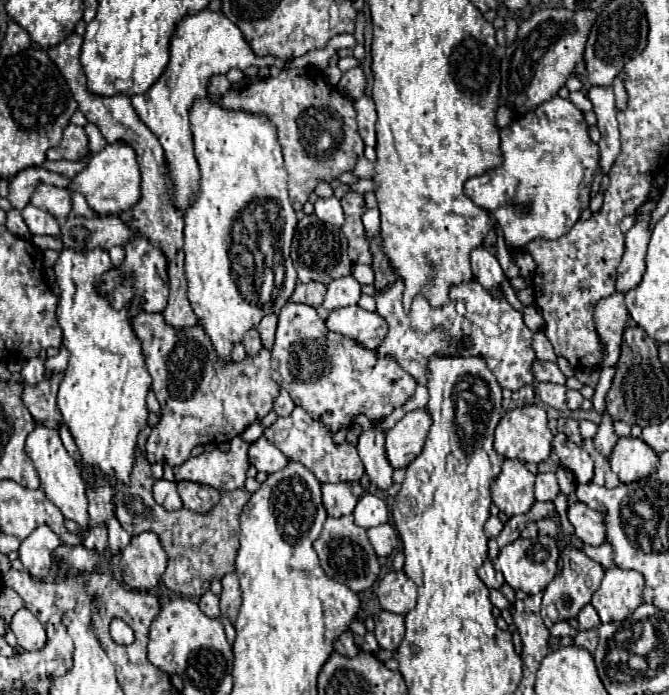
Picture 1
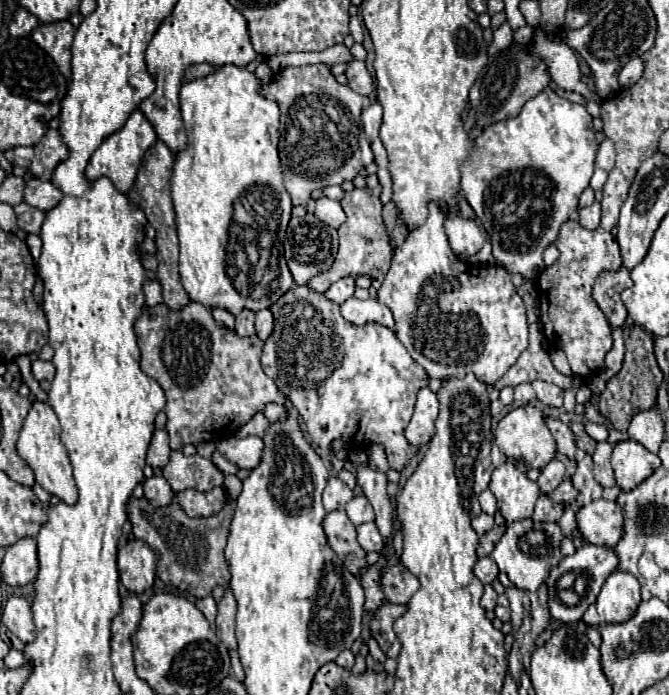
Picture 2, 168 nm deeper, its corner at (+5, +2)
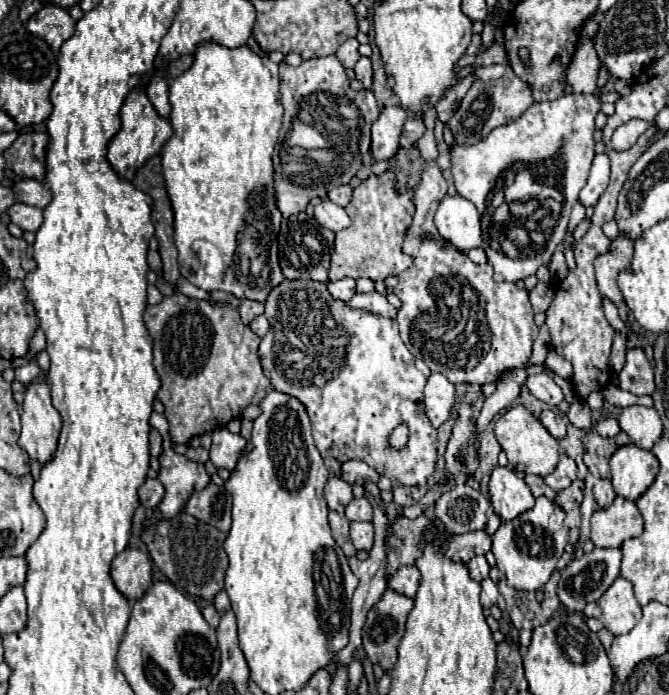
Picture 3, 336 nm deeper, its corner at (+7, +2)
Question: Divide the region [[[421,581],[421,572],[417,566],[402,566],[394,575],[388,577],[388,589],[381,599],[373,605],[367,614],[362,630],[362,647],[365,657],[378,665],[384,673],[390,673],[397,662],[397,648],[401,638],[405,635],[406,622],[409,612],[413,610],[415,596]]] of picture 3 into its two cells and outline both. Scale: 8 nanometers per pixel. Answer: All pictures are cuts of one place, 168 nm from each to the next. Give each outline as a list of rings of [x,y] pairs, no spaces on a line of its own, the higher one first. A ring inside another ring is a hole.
[[[402,566],[394,575],[388,577],[388,588],[396,593],[415,598],[421,581],[421,572],[417,566]]]
[[[388,588],[367,614],[362,630],[363,651],[370,663],[381,667],[384,673],[390,673],[397,662],[397,648],[401,638],[405,635],[406,622],[409,612],[413,610],[414,603],[414,598],[401,595],[394,589]]]

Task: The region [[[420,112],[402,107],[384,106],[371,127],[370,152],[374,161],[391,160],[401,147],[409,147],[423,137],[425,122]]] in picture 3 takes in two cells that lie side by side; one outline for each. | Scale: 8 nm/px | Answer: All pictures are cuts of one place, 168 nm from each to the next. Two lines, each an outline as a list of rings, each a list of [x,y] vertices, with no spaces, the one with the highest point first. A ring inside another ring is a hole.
[[[384,106],[380,110],[379,118],[371,127],[370,152],[374,161],[391,160],[399,149],[399,134],[403,129],[403,123],[410,119],[421,118],[420,112],[408,111],[402,107]]]
[[[417,118],[415,120],[410,119],[403,123],[403,129],[401,129],[401,133],[399,134],[399,149],[416,144],[416,142],[423,137],[426,131],[424,123],[422,118]]]

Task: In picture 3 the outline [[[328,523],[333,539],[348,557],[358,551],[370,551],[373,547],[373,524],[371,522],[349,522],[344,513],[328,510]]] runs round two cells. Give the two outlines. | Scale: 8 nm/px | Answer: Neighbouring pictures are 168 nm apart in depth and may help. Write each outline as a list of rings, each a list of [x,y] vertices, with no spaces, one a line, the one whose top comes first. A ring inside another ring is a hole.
[[[328,510],[328,523],[338,547],[343,550],[347,558],[355,556],[358,551],[350,539],[350,522],[347,516],[344,513]]]
[[[350,522],[350,539],[356,551],[370,551],[373,547],[373,524],[371,522]]]

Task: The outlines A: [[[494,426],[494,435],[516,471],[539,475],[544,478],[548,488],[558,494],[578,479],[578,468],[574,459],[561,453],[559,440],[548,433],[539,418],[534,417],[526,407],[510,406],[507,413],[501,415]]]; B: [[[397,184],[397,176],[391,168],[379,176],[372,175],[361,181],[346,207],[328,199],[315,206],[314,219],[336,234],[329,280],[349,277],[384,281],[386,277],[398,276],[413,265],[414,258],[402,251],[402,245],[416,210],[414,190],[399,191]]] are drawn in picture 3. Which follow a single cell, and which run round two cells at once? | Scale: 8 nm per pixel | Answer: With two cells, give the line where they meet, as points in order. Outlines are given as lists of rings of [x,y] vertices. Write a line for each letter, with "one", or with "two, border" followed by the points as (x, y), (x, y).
A: two, border (561, 453), (554, 469), (544, 478)
B: two, border (344, 207), (351, 222), (348, 226), (335, 233)

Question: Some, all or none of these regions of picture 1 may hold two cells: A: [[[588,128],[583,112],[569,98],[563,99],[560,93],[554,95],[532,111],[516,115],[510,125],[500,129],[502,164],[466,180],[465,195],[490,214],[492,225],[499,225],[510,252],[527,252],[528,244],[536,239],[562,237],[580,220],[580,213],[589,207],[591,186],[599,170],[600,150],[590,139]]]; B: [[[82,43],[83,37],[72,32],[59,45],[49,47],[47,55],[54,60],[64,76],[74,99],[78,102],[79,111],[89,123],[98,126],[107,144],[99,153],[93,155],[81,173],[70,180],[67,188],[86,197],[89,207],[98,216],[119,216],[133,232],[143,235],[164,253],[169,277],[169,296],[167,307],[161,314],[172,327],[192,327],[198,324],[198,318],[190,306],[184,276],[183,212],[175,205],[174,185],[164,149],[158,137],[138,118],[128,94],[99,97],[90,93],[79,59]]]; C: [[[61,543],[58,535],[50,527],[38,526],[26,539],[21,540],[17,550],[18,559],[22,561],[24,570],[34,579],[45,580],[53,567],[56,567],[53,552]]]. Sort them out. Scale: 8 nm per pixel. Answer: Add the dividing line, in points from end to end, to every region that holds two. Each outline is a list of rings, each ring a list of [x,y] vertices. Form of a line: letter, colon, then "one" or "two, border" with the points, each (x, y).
A: one
B: two, border (107, 144), (116, 141), (127, 142), (134, 149), (140, 173), (139, 198), (119, 216)
C: one

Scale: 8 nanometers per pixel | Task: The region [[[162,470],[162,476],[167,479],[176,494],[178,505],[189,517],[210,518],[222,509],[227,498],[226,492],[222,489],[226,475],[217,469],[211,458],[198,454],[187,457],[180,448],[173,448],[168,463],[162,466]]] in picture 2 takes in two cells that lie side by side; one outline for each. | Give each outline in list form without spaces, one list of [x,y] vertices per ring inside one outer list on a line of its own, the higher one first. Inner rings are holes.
[[[173,448],[168,463],[162,466],[163,477],[176,493],[185,489],[209,492],[210,489],[223,488],[225,476],[215,463],[202,455],[183,455],[180,448]]]
[[[221,487],[210,489],[209,492],[185,489],[175,496],[178,505],[191,518],[210,518],[222,509],[226,498],[226,492]]]

